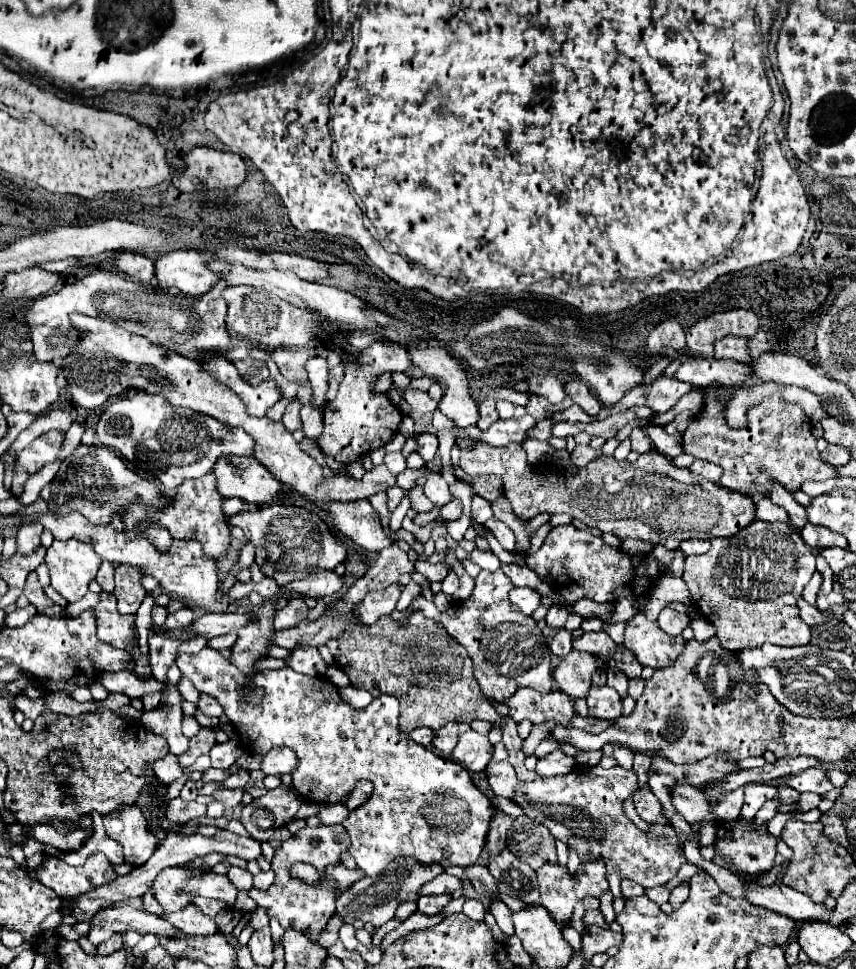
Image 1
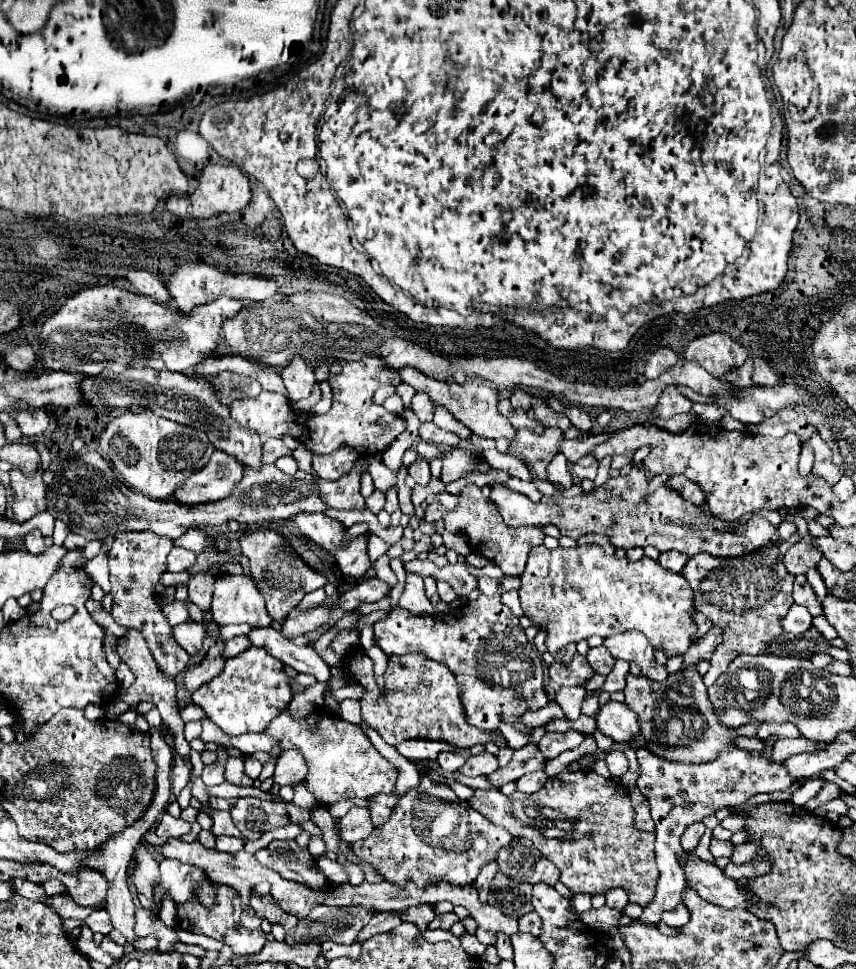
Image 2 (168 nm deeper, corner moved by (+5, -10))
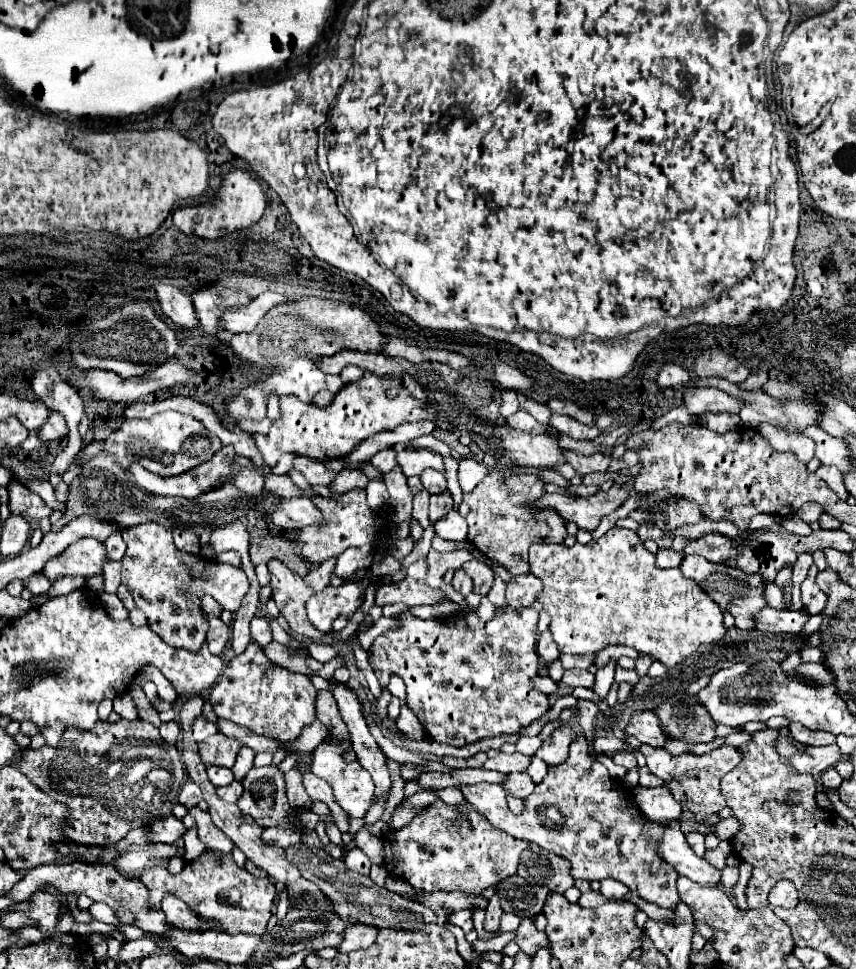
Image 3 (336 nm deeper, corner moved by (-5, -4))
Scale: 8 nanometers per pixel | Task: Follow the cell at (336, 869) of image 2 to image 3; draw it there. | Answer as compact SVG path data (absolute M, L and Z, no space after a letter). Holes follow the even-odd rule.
M352 848L352 850L348 850L344 864L346 864L348 870L352 870L352 872L360 872L360 874L364 874L364 876L368 876L370 866L372 866L370 860L368 860L368 856L366 856L360 848Z

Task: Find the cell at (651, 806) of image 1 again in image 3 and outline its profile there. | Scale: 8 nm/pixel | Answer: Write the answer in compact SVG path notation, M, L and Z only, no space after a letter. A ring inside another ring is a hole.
M636 786L632 790L632 800L640 806L640 810L652 818L654 822L668 824L670 820L680 818L680 804L672 798L670 790L666 786L658 788L646 788L646 786Z

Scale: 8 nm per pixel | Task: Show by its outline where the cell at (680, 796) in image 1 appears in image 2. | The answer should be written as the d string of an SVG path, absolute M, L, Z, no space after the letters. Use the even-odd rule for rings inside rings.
M692 824L690 828L686 828L686 832L682 836L682 848L684 848L684 852L694 852L694 848L698 846L704 830L706 830L704 824Z

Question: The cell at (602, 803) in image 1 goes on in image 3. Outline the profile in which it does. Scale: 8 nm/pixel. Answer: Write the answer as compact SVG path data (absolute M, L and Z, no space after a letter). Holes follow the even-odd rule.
M570 718L568 724L578 732L568 760L558 766L550 766L536 790L524 798L524 810L520 814L510 812L500 784L480 782L460 786L464 798L476 806L492 826L512 834L514 838L534 842L548 852L568 858L572 862L574 880L614 878L646 902L654 902L660 908L676 906L678 872L658 852L666 830L664 824L646 818L624 783L612 778L600 762L594 762L588 756L588 742L576 724L576 718Z

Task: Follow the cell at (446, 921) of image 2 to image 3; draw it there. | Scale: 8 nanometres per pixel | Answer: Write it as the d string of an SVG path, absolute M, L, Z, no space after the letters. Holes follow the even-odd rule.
M458 910L458 912L452 912L452 914L450 914L450 924L460 926L464 932L472 930L474 926L472 926L472 914L470 914L470 910Z

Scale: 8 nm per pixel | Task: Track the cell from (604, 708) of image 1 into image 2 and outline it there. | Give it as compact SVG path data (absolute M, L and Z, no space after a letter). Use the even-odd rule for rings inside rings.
M608 702L596 716L598 730L610 736L614 742L630 742L640 732L638 716L620 702Z

